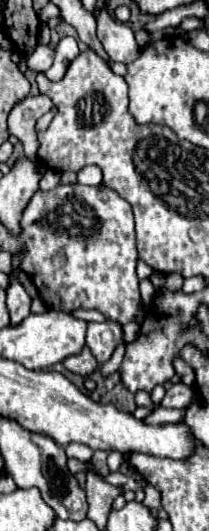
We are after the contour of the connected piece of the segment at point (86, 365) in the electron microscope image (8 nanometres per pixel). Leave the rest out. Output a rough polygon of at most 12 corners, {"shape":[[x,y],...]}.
{"shape":[[89,347],[65,359],[71,373],[89,377],[99,367]]}

